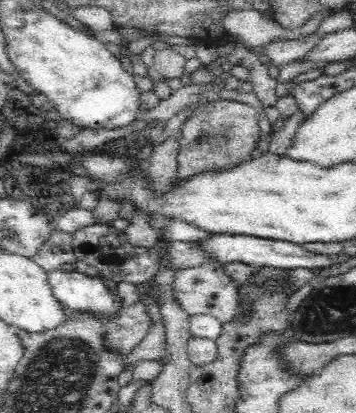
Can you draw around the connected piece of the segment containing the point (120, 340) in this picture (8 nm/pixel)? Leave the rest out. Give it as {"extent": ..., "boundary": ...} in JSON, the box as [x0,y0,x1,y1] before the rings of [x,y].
{"extent":[105,282,154,353],"boundary":[[[120,282],[117,290],[121,309],[105,325],[105,335],[113,351],[130,353],[146,337],[154,321],[142,305],[134,284]]]}

